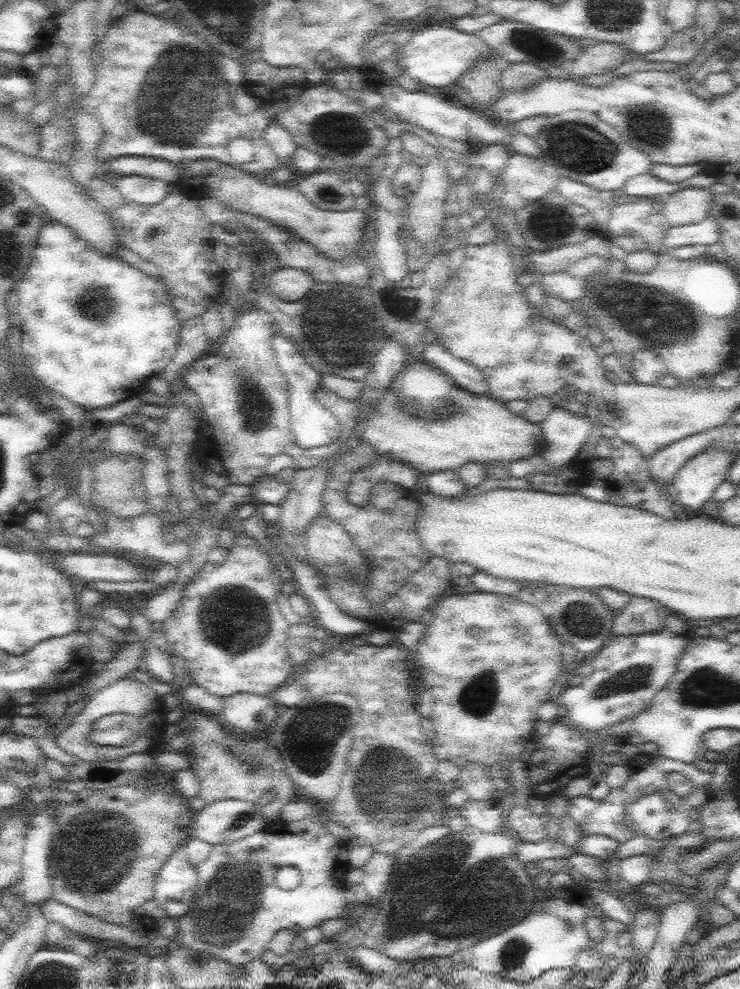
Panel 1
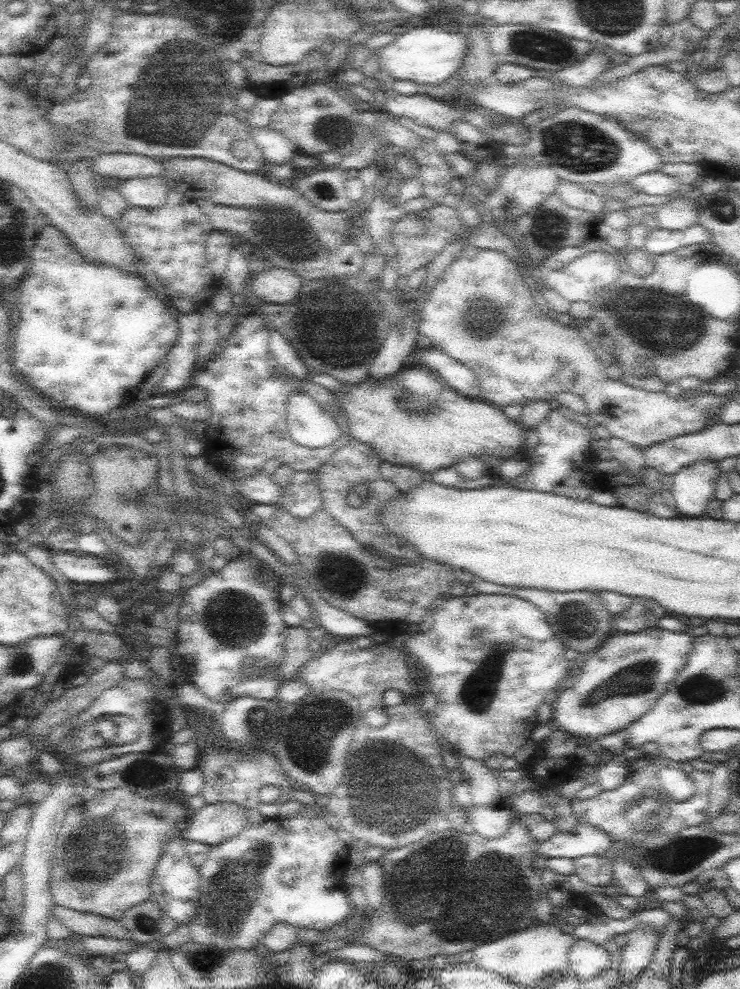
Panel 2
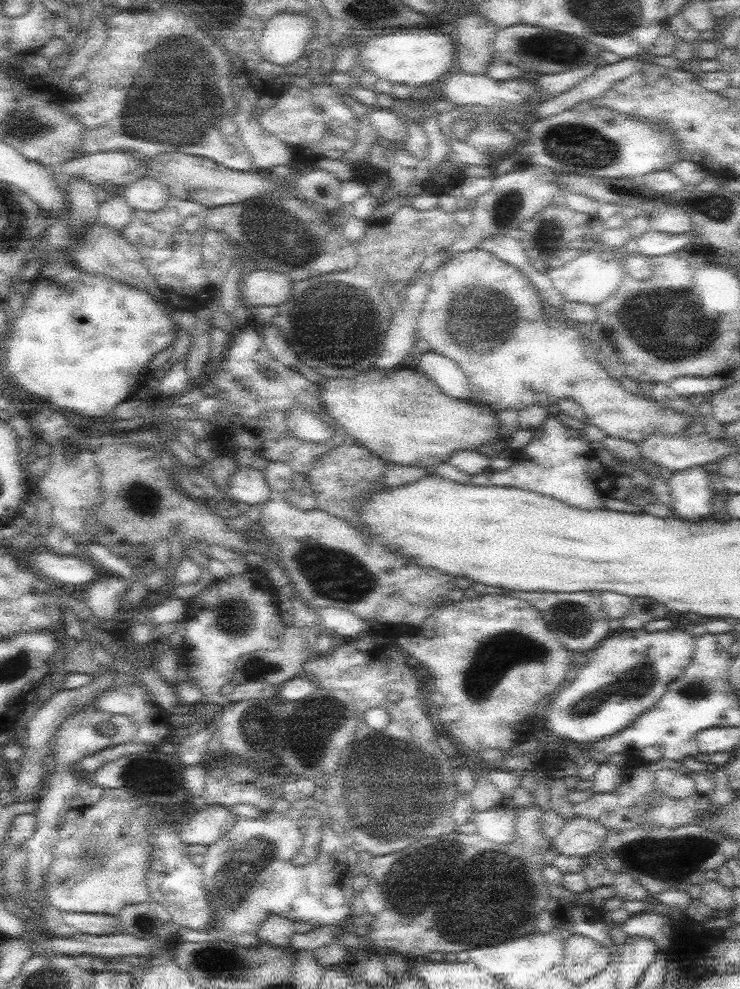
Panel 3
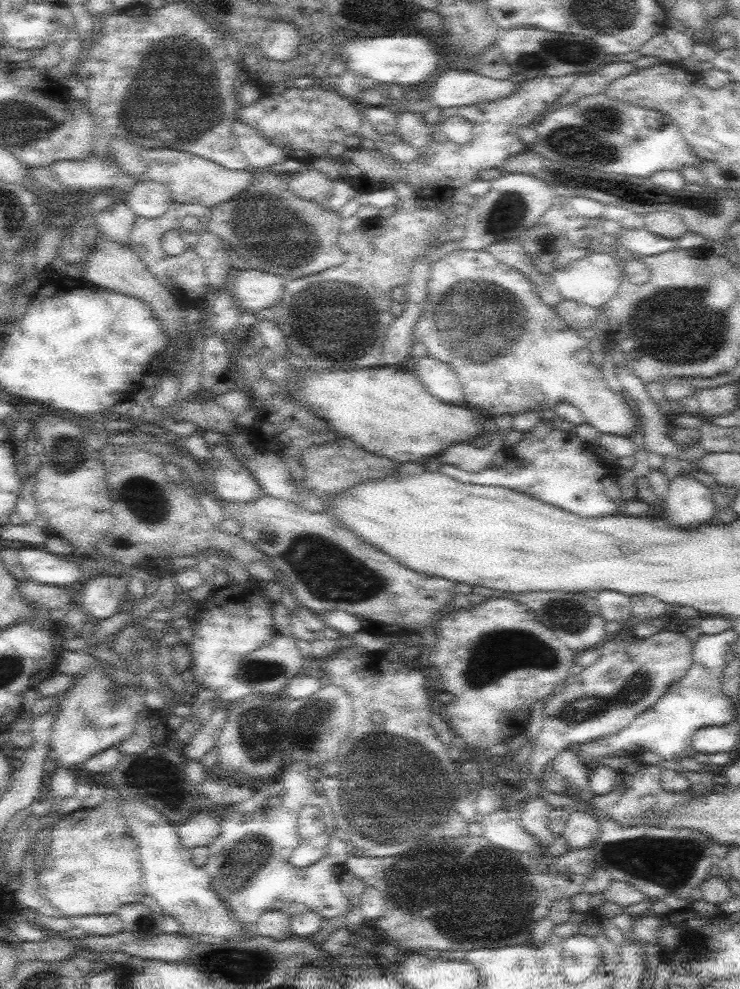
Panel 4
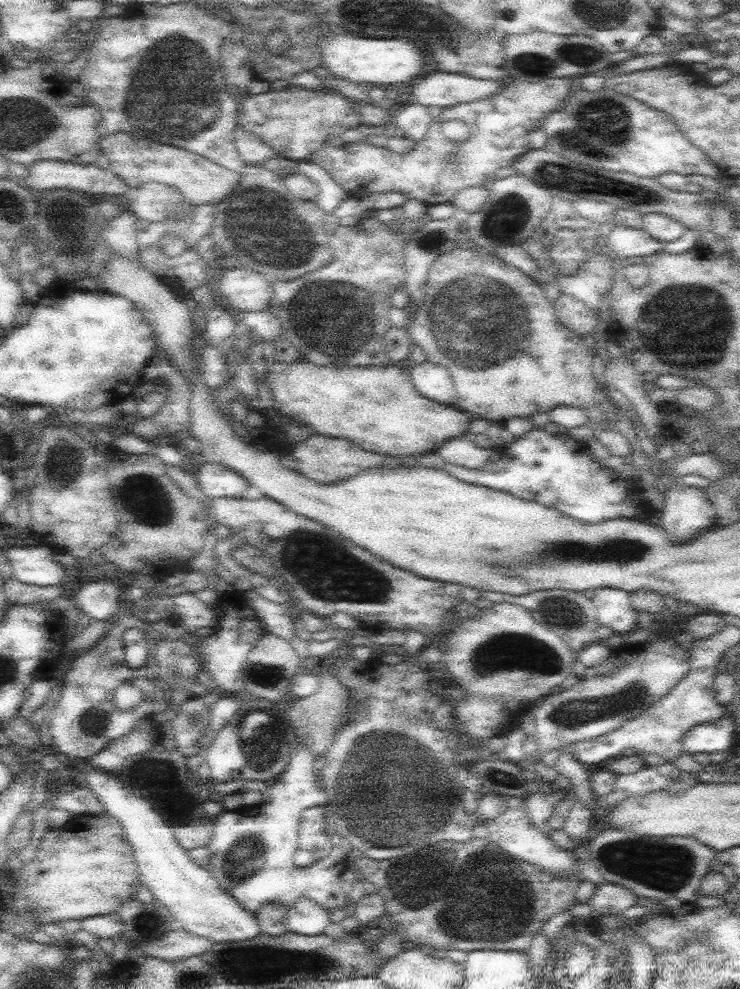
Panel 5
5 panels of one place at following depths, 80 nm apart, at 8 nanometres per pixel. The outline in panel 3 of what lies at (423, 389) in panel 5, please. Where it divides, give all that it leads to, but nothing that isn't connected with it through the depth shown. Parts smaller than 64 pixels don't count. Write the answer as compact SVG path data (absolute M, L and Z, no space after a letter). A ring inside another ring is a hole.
M432 350L423 351L419 368L426 373L428 378L432 379L432 382L436 382L436 386L442 392L448 392L450 396L462 400L472 396L472 386L466 378L467 374L451 358Z

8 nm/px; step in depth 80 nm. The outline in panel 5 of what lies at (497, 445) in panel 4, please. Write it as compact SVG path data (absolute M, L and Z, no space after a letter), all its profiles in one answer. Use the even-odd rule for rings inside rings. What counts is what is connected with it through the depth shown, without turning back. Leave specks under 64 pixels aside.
M465 433L456 438L449 438L437 451L445 462L474 470L489 461L492 448L478 446L472 437Z

